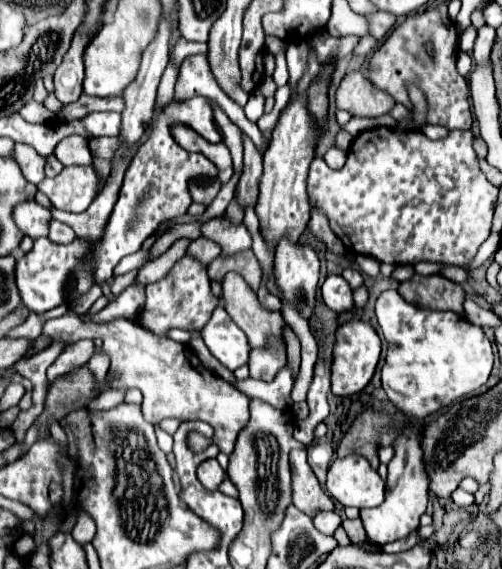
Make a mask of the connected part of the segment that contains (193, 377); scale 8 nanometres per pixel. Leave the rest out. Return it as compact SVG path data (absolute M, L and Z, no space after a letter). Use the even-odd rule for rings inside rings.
M71 311L65 317L49 319L41 331L43 337L61 343L75 343L79 339L103 339L95 354L106 353L111 359L109 375L113 389L137 387L143 393L143 415L149 423L161 423L163 419L179 421L205 421L215 429L215 443L223 453L231 453L237 433L249 421L249 397L237 391L231 383L213 375L199 357L181 343L175 343L167 337L155 337L143 327L127 319L117 319L111 323L95 325L83 323ZM189 353L189 355L187 355Z

